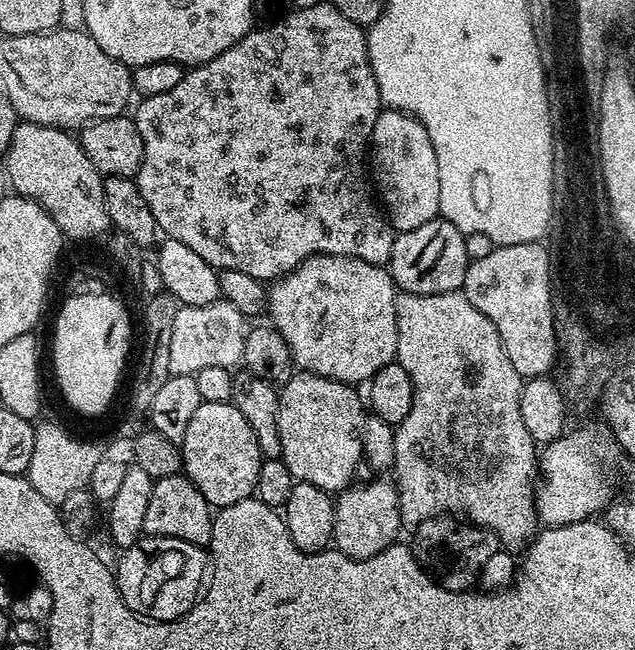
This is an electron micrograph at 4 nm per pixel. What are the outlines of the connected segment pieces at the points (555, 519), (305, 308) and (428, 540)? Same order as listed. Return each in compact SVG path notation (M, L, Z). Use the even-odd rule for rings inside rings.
M565 434L547 445L539 457L538 472L538 483L534 488L536 510L552 529L567 524L581 524L584 520L592 520L594 512L602 511L601 501L608 496L608 487L605 487L583 437Z
M309 256L293 272L287 272L267 289L266 312L272 327L279 330L290 346L293 365L343 384L353 386L371 380L382 366L393 363L398 346L396 297L398 289L387 267L353 256Z
M455 506L454 514L456 515L456 520L452 516L440 516L444 514L429 514L423 517L415 525L416 537L410 540L410 547L415 552L416 558L421 565L430 566L435 579L439 580L448 592L467 592L477 583L483 564L496 552L492 549L492 544L499 547L502 544L508 544L508 541L504 540L504 537L492 525L485 525L483 520L473 518L471 516L472 512L469 512L464 507Z

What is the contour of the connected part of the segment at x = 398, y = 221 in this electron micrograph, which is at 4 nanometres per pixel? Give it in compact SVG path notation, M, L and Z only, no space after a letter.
M381 111L374 122L370 144L370 156L376 159L374 188L393 229L397 233L418 230L418 226L437 219L440 216L438 158L421 120L406 112Z

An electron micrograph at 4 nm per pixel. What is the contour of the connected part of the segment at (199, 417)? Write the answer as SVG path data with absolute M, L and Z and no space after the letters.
M201 402L198 410L194 410L194 418L190 418L190 426L186 426L182 451L183 475L202 490L202 498L206 498L213 509L242 502L255 493L262 457L250 422L238 414L231 402Z

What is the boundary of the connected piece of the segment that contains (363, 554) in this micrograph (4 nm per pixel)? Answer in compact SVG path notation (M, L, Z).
M391 479L372 480L369 484L353 483L335 497L334 503L336 513L332 544L335 551L346 554L352 560L365 560L374 558L374 554L382 554L382 550L397 543L399 536L396 535L402 531L400 503L396 485Z

